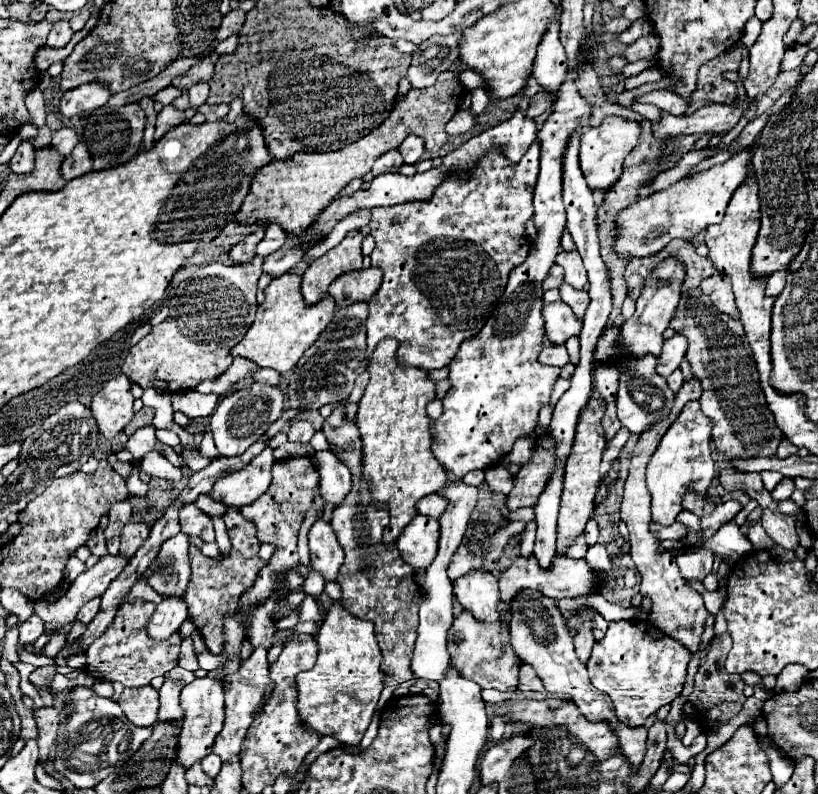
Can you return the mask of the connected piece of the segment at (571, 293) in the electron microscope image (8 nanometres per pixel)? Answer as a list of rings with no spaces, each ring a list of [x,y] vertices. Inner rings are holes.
[[[562,283],[560,285],[560,299],[572,307],[572,311],[578,319],[584,317],[586,309],[588,309],[588,293],[586,291],[576,291],[570,285]]]

